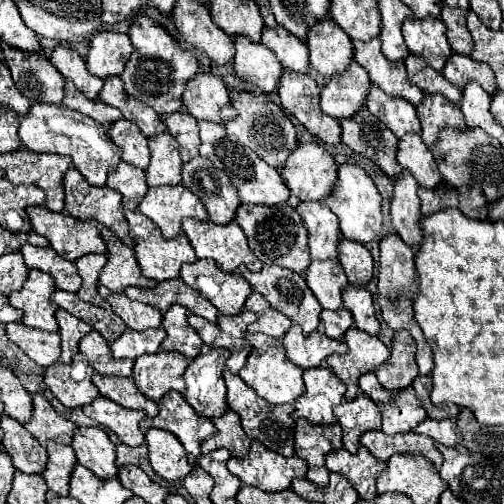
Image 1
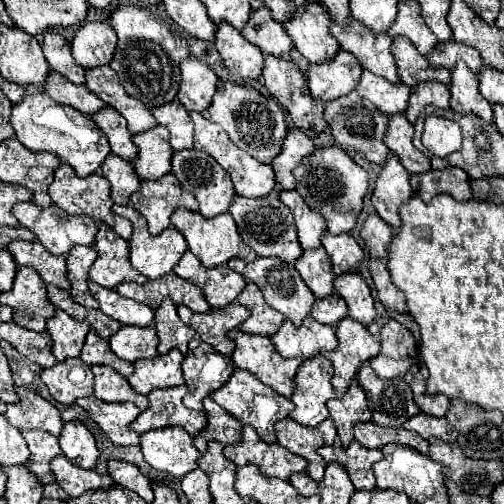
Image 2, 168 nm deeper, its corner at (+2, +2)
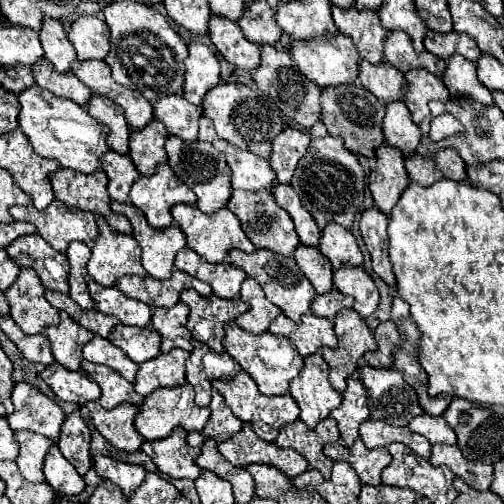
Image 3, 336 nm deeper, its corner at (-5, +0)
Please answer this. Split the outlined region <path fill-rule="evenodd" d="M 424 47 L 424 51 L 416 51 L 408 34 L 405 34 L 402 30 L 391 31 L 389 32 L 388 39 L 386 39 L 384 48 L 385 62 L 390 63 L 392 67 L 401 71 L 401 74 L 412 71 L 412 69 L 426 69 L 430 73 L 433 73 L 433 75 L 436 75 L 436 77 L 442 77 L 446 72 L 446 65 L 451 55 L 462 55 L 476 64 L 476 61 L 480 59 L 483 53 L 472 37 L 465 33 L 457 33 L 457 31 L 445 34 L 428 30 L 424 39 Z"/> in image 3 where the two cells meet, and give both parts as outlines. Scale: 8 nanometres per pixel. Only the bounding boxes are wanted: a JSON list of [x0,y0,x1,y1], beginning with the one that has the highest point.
[[384,30,447,77],[424,30,483,64]]

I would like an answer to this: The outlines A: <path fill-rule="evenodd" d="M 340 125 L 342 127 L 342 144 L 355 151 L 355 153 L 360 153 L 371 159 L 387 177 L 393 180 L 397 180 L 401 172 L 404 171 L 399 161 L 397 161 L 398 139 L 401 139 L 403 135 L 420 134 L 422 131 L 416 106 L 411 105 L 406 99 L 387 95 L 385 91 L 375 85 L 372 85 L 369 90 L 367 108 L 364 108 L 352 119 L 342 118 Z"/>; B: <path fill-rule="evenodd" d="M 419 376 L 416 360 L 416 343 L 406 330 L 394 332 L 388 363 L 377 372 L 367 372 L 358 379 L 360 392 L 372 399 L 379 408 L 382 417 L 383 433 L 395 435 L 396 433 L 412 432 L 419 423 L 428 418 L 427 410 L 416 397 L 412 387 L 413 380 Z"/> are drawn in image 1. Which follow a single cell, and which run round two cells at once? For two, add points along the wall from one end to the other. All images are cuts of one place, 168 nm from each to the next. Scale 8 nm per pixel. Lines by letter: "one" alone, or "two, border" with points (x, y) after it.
A: two, border (365, 108), (382, 123), (398, 138)
B: two, border (376, 372), (376, 378), (388, 390), (402, 390), (406, 386), (411, 386)

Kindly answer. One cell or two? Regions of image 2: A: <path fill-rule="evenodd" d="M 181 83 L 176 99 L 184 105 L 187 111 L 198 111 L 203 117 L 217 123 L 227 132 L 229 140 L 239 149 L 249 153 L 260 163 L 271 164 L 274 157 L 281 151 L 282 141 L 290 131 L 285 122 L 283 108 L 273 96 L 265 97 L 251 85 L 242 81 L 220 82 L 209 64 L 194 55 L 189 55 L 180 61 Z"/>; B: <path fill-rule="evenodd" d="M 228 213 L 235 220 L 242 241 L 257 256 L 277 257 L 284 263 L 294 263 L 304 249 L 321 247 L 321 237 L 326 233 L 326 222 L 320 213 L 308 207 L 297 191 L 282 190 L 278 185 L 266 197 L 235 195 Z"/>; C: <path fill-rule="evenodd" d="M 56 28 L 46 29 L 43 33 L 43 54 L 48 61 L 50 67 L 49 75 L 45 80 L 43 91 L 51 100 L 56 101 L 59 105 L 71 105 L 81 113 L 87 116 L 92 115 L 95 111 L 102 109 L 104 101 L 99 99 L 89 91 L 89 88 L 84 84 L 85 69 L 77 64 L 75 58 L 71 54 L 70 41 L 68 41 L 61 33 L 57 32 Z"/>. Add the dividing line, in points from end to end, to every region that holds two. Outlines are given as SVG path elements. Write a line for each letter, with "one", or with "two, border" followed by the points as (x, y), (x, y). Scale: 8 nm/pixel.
A: two, border (219, 81), (211, 100), (202, 112)
B: two, border (281, 189), (278, 192), (278, 198), (289, 209), (296, 228), (296, 239), (303, 249)
C: two, border (50, 70), (52, 69), (60, 73), (72, 82), (83, 84)

